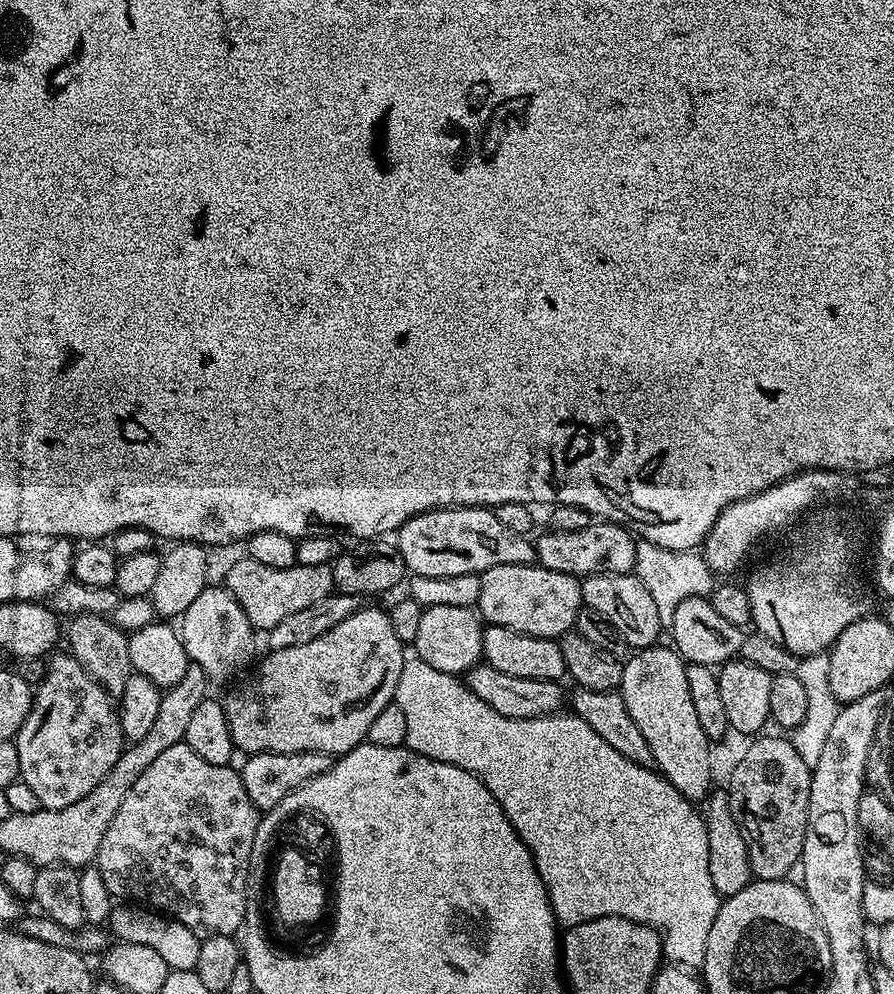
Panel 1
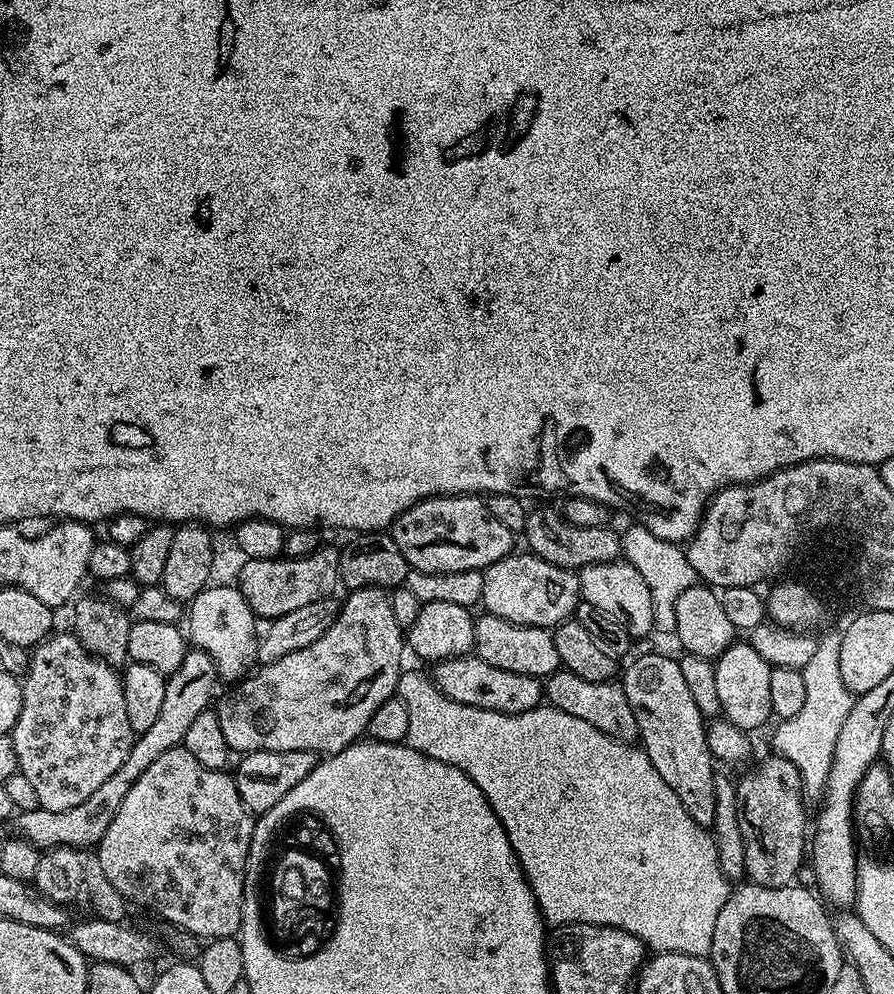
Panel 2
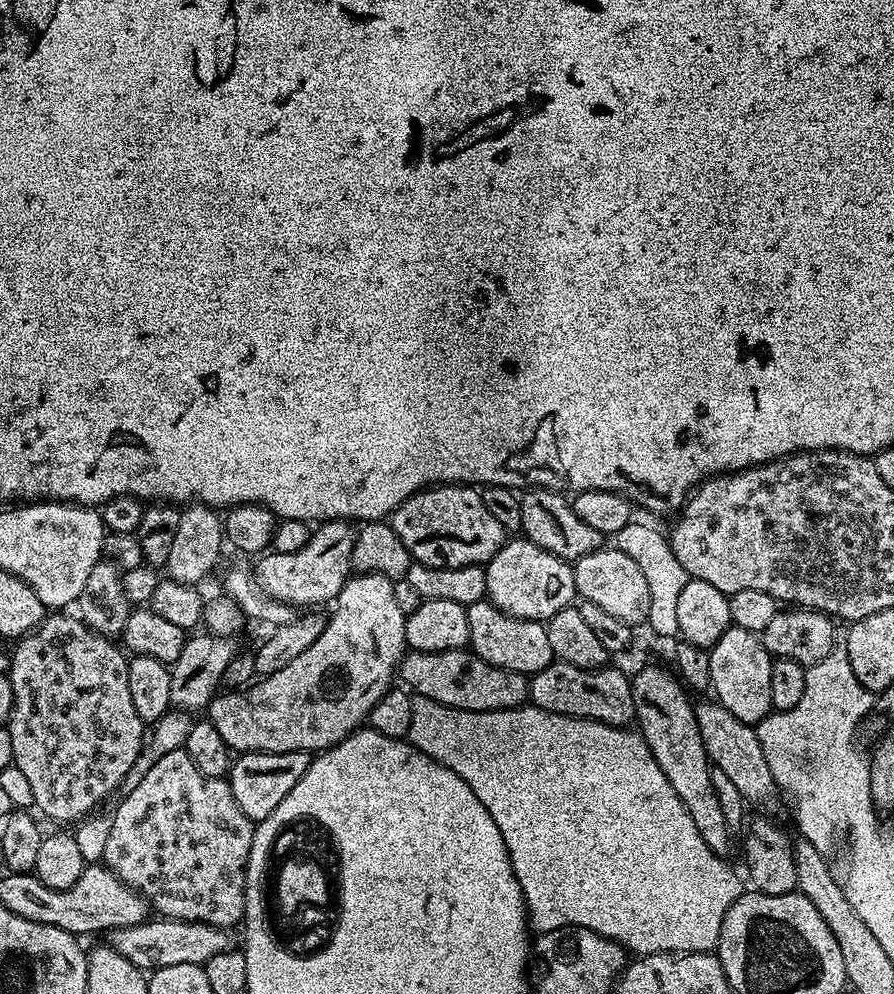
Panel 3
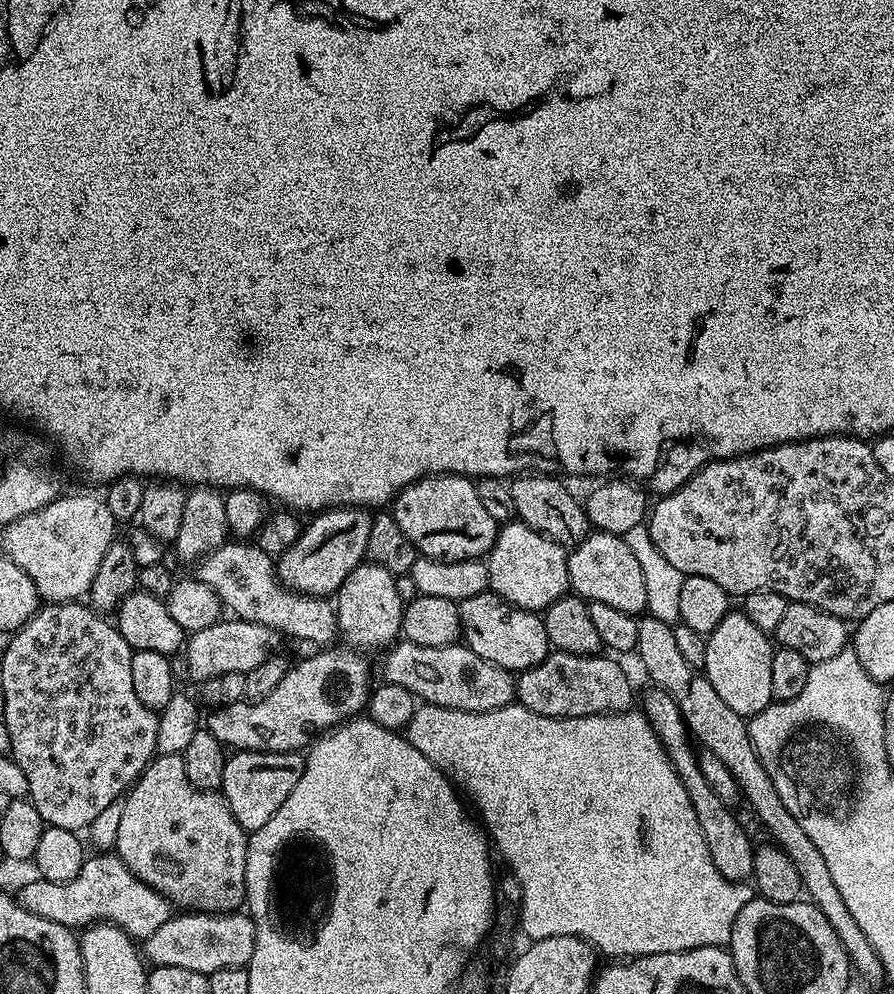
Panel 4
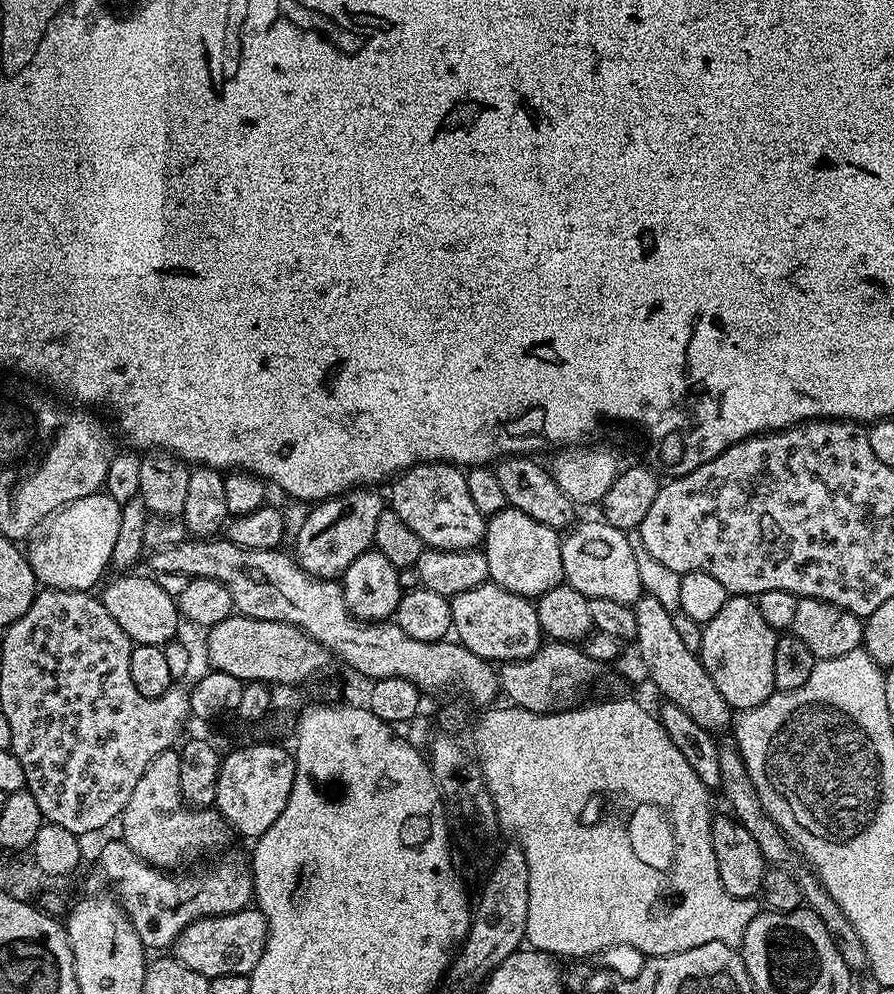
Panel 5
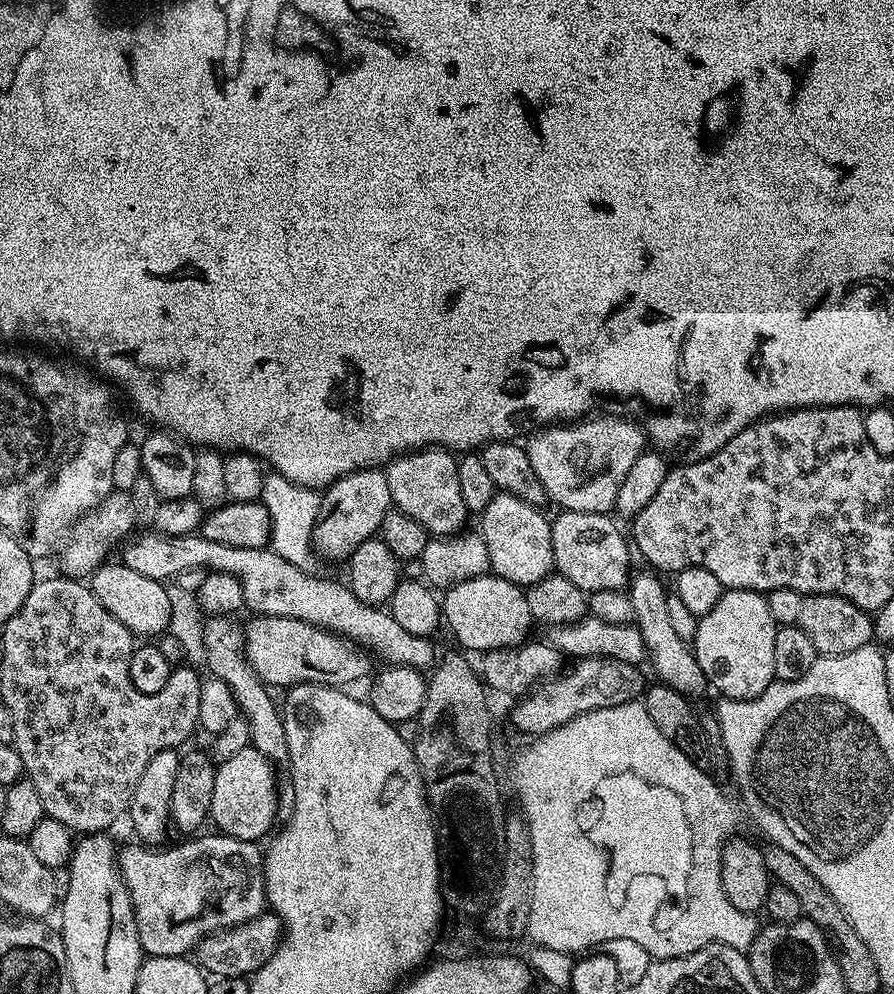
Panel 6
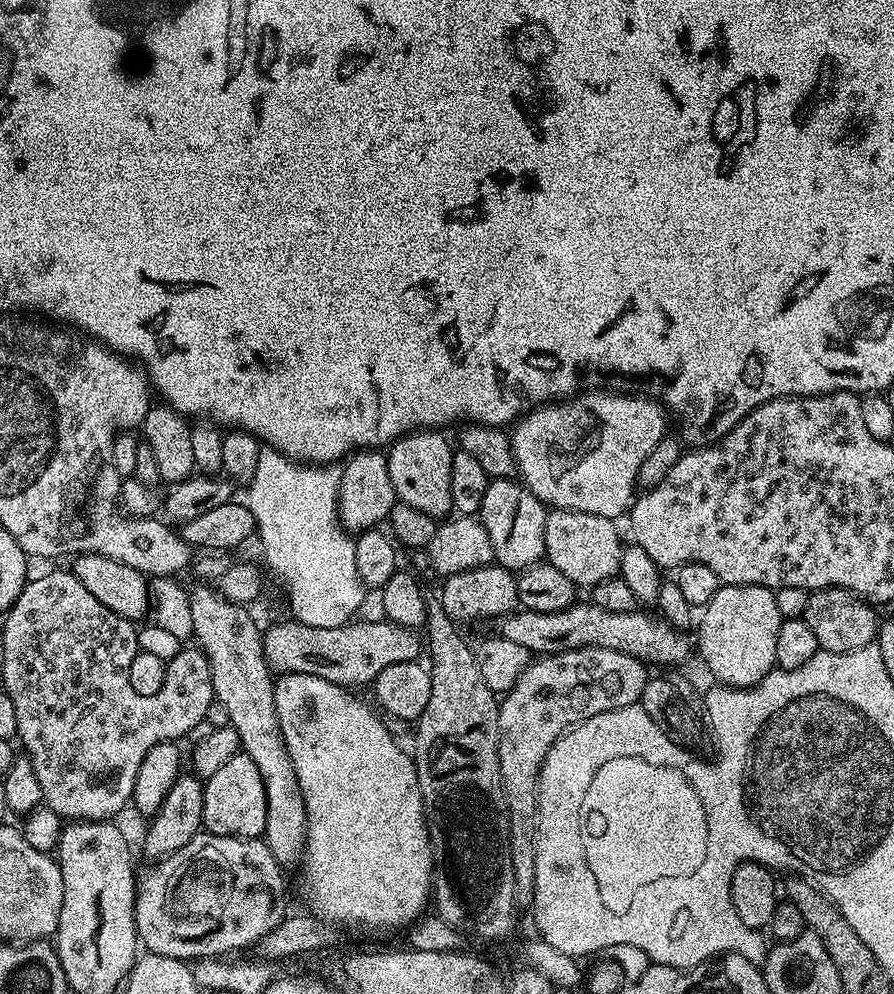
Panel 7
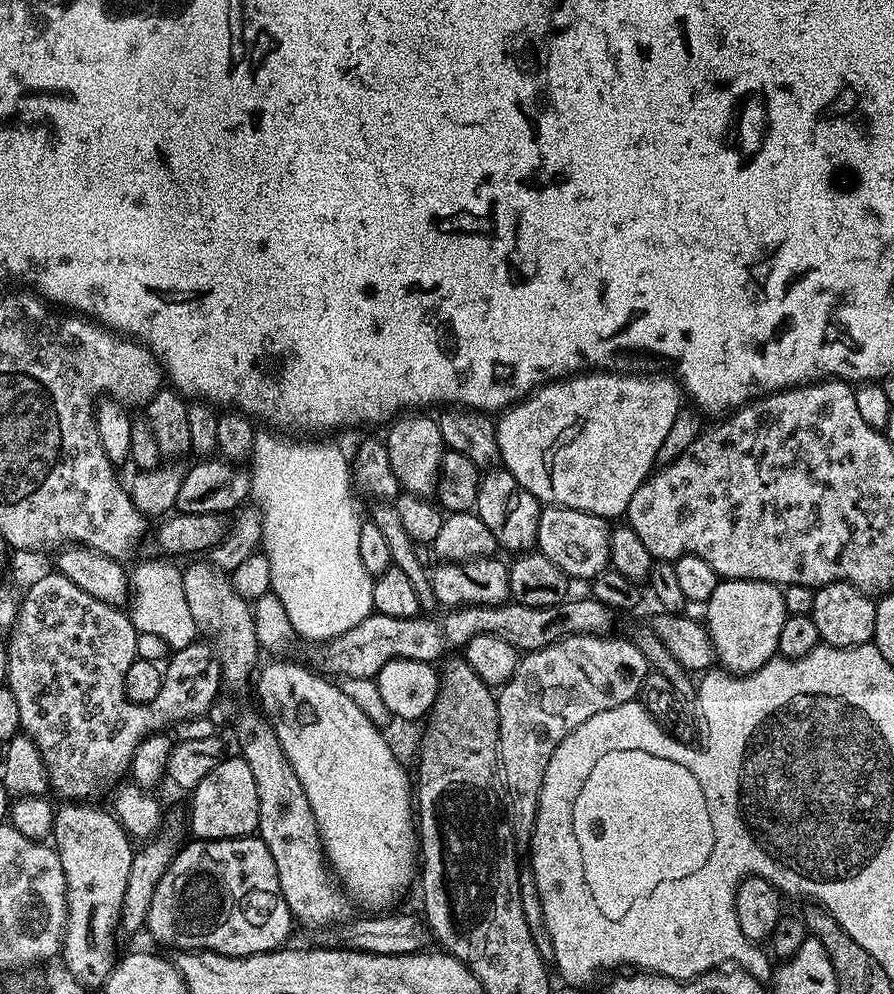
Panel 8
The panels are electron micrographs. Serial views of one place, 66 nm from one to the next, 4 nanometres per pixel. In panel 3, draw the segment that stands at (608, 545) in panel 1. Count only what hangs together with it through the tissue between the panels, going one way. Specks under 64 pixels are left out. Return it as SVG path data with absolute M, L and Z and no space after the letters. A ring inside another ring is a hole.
M530 488L520 496L522 506L522 526L520 532L523 539L534 542L534 546L542 546L550 554L558 558L575 562L586 554L594 554L594 550L605 547L606 537L591 526L586 526L574 514L569 497L563 491L551 488Z

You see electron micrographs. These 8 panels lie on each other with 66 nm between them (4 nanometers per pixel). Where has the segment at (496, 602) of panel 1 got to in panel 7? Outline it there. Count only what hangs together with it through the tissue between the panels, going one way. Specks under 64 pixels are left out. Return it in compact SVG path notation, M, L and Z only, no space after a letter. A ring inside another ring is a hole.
M512 478L492 480L486 490L486 496L482 498L478 518L482 522L482 526L486 526L486 534L490 534L490 542L494 546L495 563L499 564L501 568L511 568L513 570L523 570L529 568L531 564L541 563L545 559L544 531L546 530L548 513L549 509L545 504L529 488L524 487L523 483Z

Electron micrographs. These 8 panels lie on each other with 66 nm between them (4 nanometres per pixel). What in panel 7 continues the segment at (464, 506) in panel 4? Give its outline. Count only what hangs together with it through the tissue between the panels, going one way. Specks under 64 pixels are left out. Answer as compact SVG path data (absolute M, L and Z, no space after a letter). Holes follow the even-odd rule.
M421 430L409 432L392 441L387 449L390 482L394 482L394 494L397 501L406 506L414 506L414 510L422 510L422 514L444 518L453 511L450 498L450 462L453 445L448 445L445 433L440 430Z

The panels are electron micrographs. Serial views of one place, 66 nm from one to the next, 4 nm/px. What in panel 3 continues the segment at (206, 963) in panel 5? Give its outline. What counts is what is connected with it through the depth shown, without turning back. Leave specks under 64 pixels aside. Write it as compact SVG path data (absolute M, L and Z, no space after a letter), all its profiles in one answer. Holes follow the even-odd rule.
M152 918L138 926L114 928L107 933L106 942L113 952L122 954L143 972L162 966L203 965L220 952L231 949L231 933L227 929L206 926L204 923L182 923L181 920Z

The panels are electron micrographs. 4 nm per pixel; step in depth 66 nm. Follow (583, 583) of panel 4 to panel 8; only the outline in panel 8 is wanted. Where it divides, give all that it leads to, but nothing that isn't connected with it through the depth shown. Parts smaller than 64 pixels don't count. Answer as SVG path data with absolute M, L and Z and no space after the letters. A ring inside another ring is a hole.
M544 506L541 507L538 518L536 548L546 558L550 558L550 562L554 562L554 566L562 569L573 581L590 582L599 572L609 567L609 531L609 521L602 516L579 512L573 508Z

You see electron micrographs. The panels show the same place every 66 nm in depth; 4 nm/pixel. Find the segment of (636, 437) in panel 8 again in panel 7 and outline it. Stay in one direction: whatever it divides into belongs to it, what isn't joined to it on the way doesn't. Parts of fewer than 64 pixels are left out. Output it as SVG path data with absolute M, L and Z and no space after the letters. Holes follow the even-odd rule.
M585 390L521 416L511 429L510 439L524 487L553 509L598 514L611 520L623 517L632 507L642 462L666 435L664 405L659 399L636 395L640 394Z

